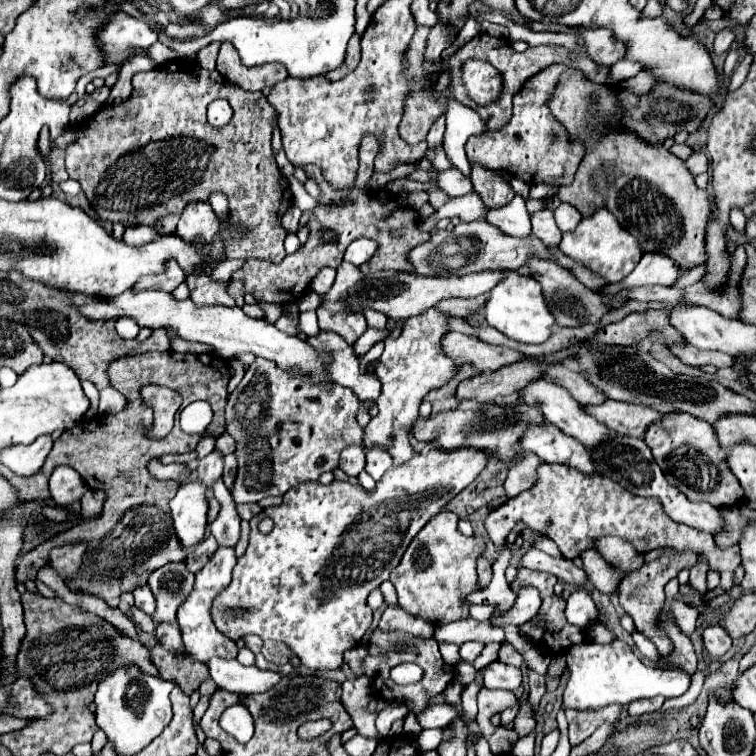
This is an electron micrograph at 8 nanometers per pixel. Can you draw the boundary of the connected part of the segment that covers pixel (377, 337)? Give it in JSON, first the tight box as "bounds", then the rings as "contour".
{"bounds":[354,329,388,357],"contour":[[[366,329],[366,333],[354,343],[354,353],[358,353],[356,357],[362,357],[376,341],[382,341],[388,337],[388,329],[382,329],[382,331],[376,331],[376,329]]]}

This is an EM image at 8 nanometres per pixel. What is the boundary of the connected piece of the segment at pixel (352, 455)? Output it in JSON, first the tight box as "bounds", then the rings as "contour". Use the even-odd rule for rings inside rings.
{"bounds":[340,447,364,475],"contour":[[[348,447],[342,451],[340,469],[346,475],[358,475],[364,469],[364,449],[362,447]]]}

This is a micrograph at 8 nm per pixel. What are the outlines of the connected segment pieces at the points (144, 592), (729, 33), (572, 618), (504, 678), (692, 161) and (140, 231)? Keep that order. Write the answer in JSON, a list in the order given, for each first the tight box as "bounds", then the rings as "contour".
[{"bounds":[132,585,154,615],"contour":[[[148,585],[136,587],[136,589],[132,591],[132,595],[134,595],[134,605],[136,605],[138,609],[142,609],[142,611],[148,613],[148,615],[154,613],[154,597],[152,597]]]},{"bounds":[714,27,736,53],"contour":[[[724,27],[722,31],[716,33],[716,39],[714,39],[714,51],[716,51],[716,53],[724,53],[724,51],[728,51],[734,39],[736,39],[734,29],[732,29],[732,27]]]},{"bounds":[564,589,598,629],"contour":[[[576,589],[564,609],[564,617],[570,625],[576,625],[580,629],[586,629],[588,625],[592,625],[598,619],[598,607],[594,605],[592,597],[588,591],[584,589]]]},{"bounds":[484,661,522,691],"contour":[[[494,661],[484,671],[484,687],[486,689],[504,689],[504,691],[516,691],[522,685],[522,669],[504,665],[500,661]]]},{"bounds":[684,153,708,175],"contour":[[[694,153],[690,159],[684,161],[684,165],[692,175],[698,175],[698,173],[704,173],[708,169],[708,159],[704,153]]]},{"bounds":[124,225,160,247],"contour":[[[134,225],[134,227],[128,227],[126,233],[124,233],[124,243],[126,245],[134,245],[134,247],[140,247],[140,245],[146,245],[146,243],[152,243],[160,237],[160,233],[156,233],[152,227],[142,227],[142,225]]]}]

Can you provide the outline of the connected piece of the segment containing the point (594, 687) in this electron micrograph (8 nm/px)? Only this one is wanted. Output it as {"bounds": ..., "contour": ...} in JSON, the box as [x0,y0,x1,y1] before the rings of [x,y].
{"bounds":[562,641,690,711],"contour":[[[612,641],[606,645],[600,643],[578,643],[566,651],[570,679],[562,697],[562,711],[566,709],[598,709],[610,703],[630,705],[638,699],[650,699],[656,695],[664,697],[680,697],[690,687],[690,675],[682,669],[660,669],[646,667],[624,641]]]}

